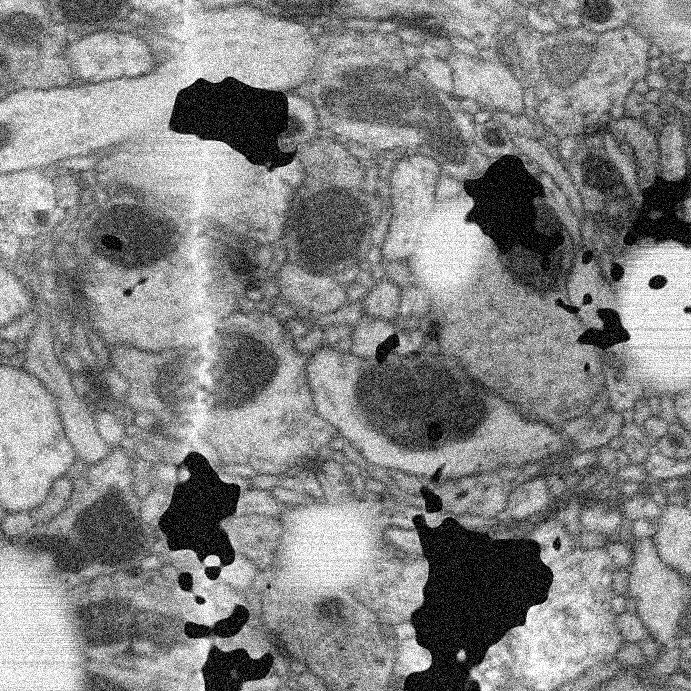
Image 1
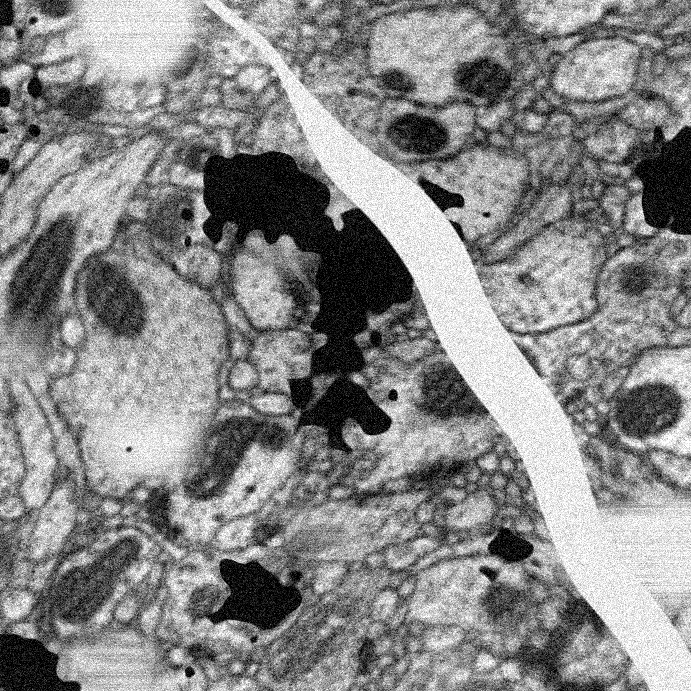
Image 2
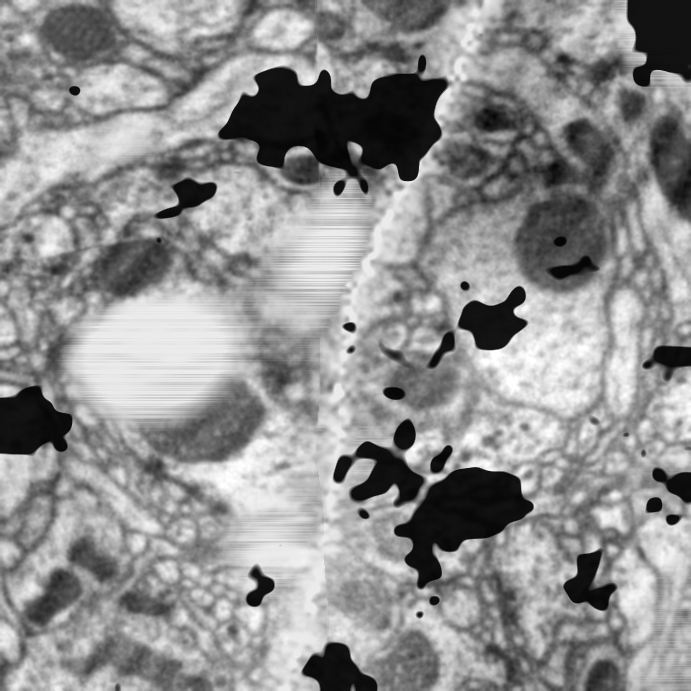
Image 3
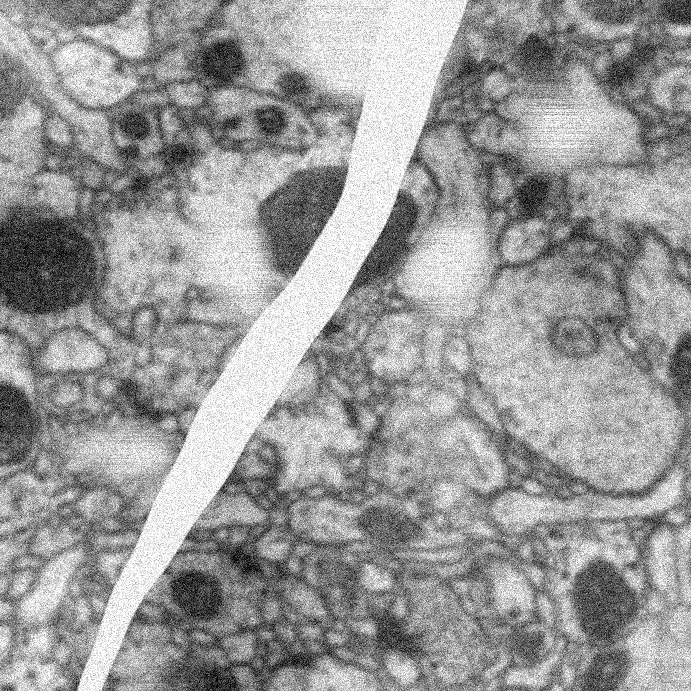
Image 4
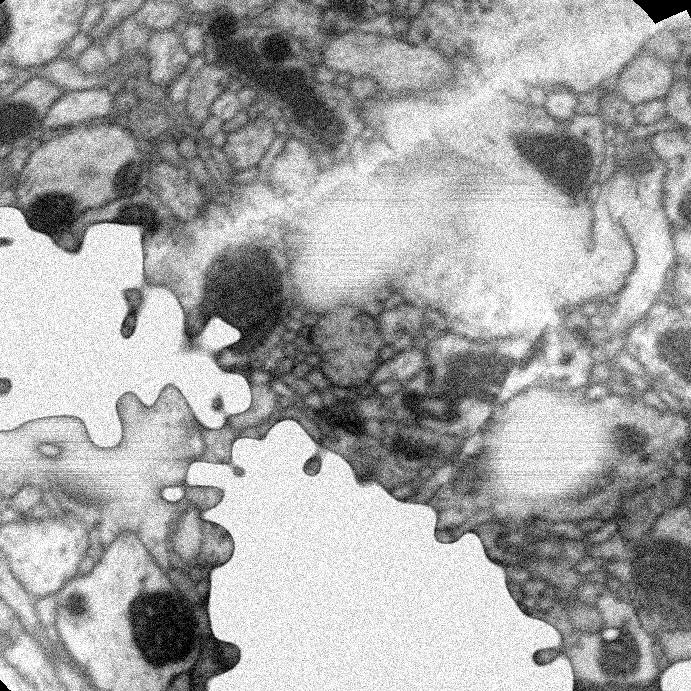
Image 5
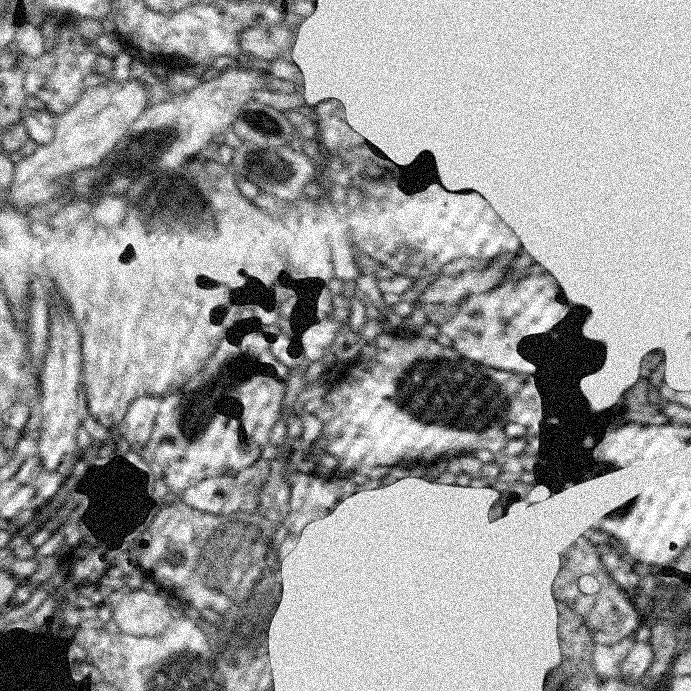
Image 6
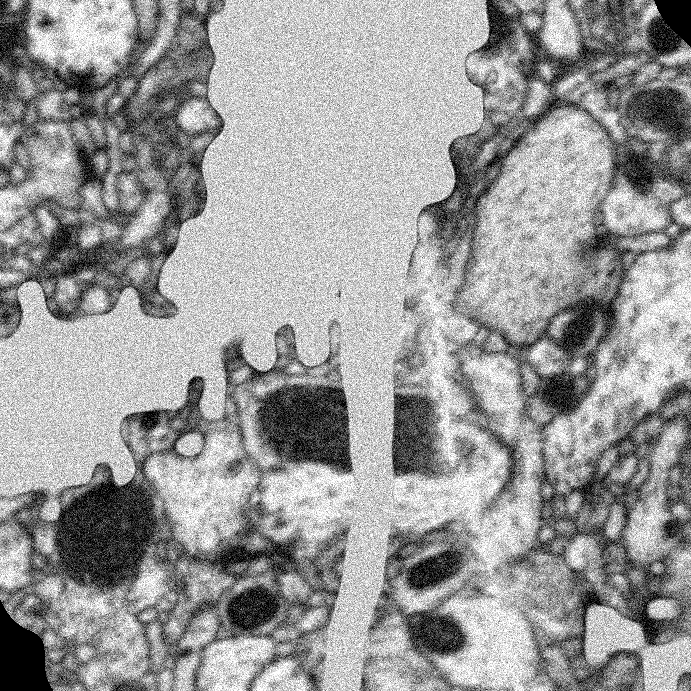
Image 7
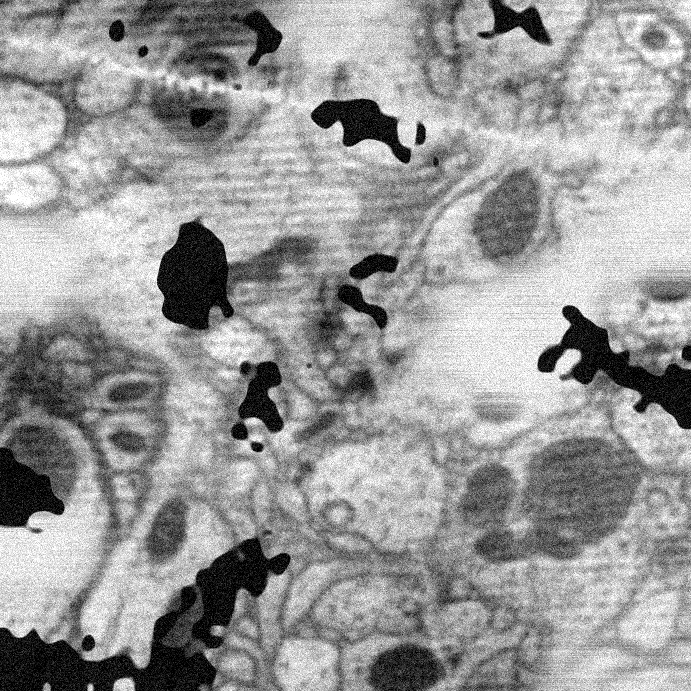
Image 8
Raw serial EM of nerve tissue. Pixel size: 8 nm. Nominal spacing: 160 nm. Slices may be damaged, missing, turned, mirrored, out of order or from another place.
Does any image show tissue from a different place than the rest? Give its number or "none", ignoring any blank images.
8

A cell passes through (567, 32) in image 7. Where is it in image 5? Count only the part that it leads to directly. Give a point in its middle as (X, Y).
(690, 285)

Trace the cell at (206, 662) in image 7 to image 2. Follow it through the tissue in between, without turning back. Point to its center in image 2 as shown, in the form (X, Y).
(598, 70)

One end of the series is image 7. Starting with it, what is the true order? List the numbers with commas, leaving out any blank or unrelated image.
7, 4, 5, 2, 6, 3, 1

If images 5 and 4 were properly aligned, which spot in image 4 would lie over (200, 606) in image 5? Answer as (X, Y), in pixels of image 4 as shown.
(52, 437)

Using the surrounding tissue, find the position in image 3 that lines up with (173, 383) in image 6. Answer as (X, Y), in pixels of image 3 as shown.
(508, 395)

